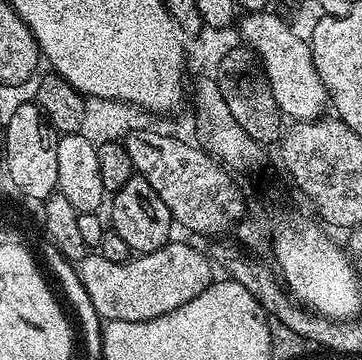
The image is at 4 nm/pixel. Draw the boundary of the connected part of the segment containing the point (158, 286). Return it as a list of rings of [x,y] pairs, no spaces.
[[[169,241],[162,249],[148,255],[137,254],[125,263],[106,261],[98,253],[79,260],[78,272],[90,302],[109,323],[114,321],[150,321],[162,317],[198,297],[214,282],[214,264],[207,254],[188,243]]]

